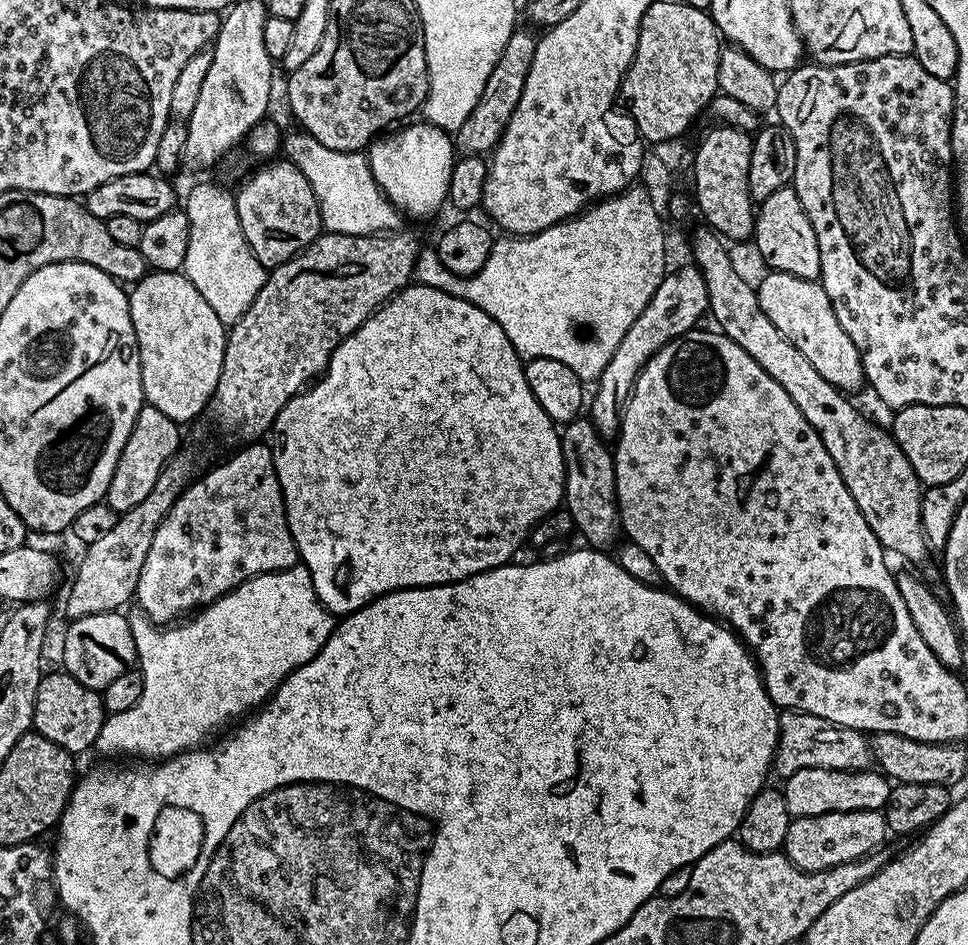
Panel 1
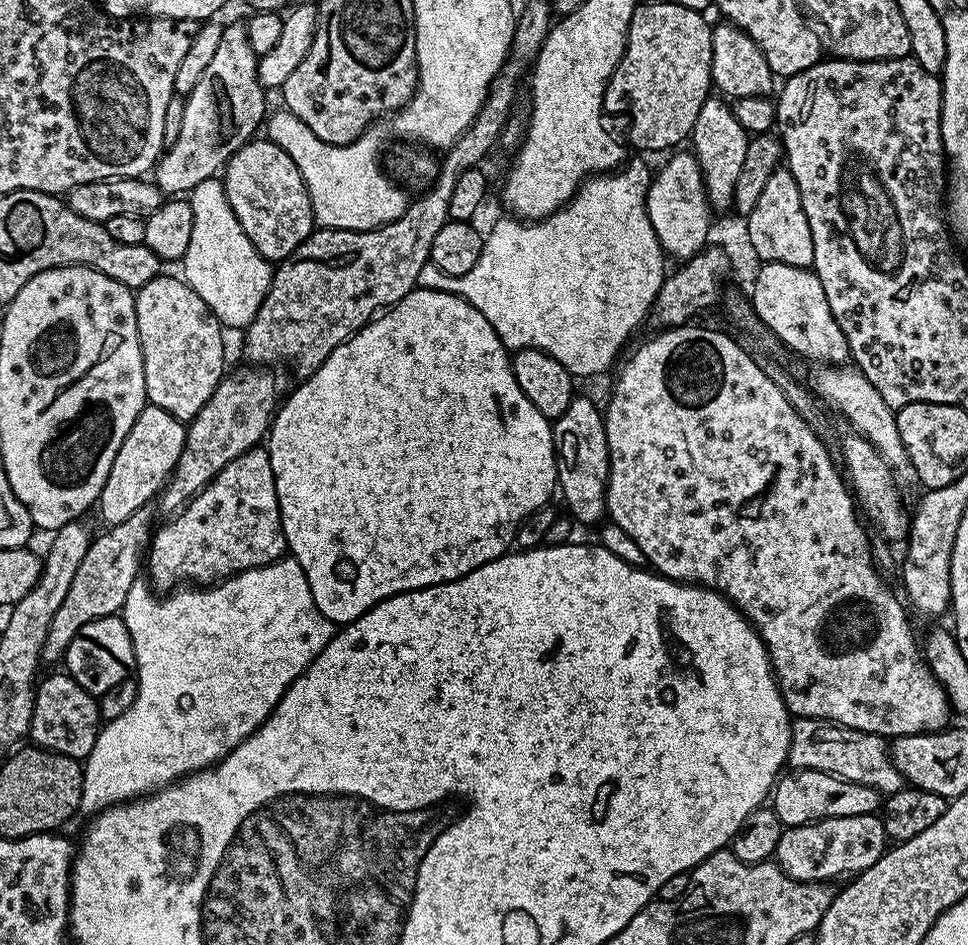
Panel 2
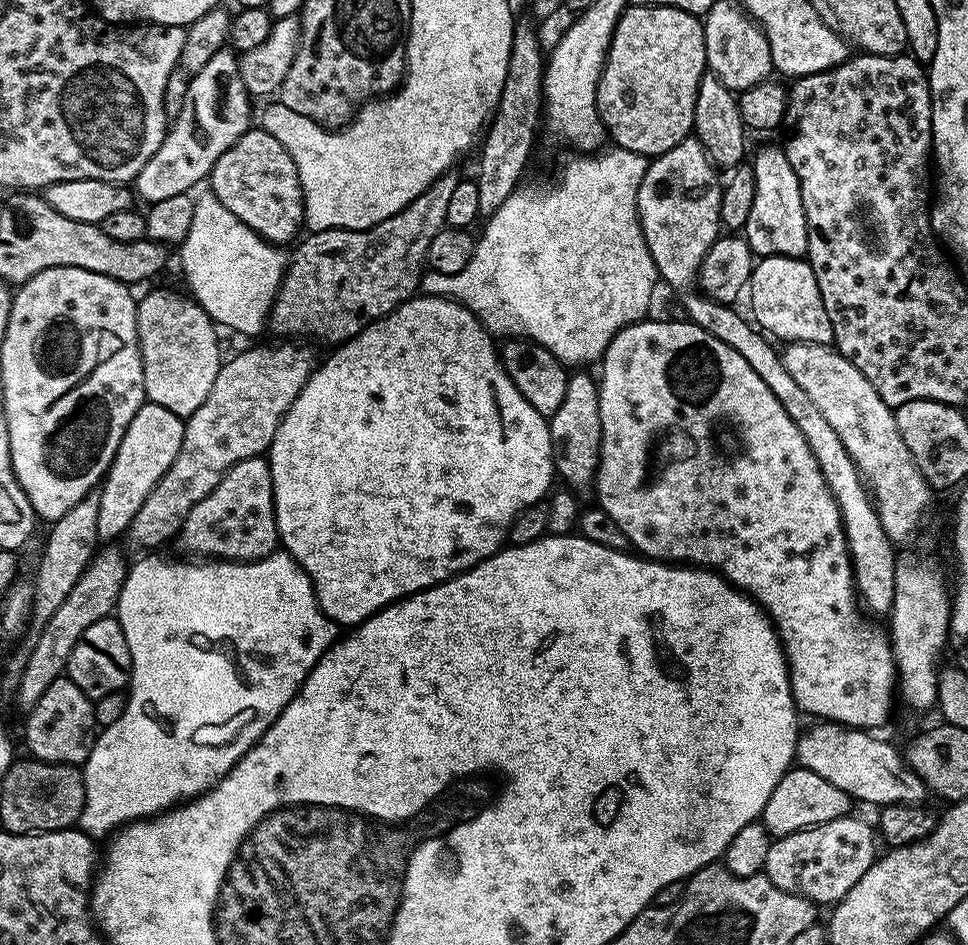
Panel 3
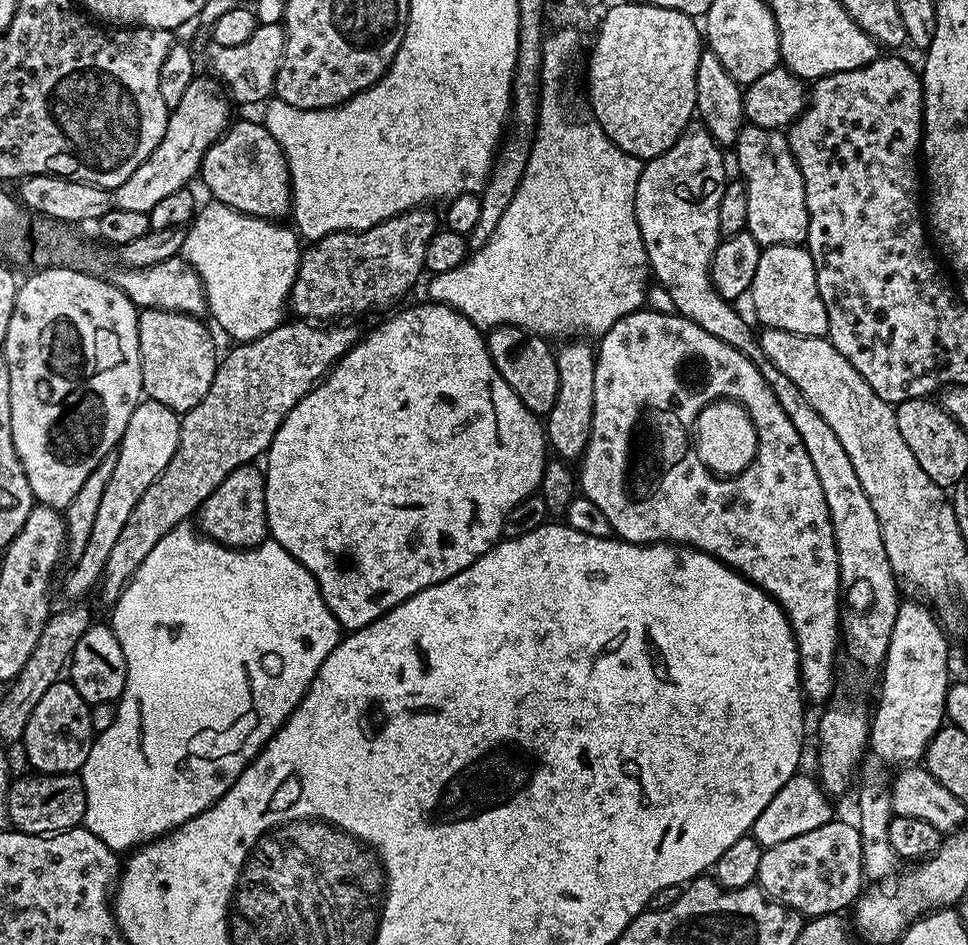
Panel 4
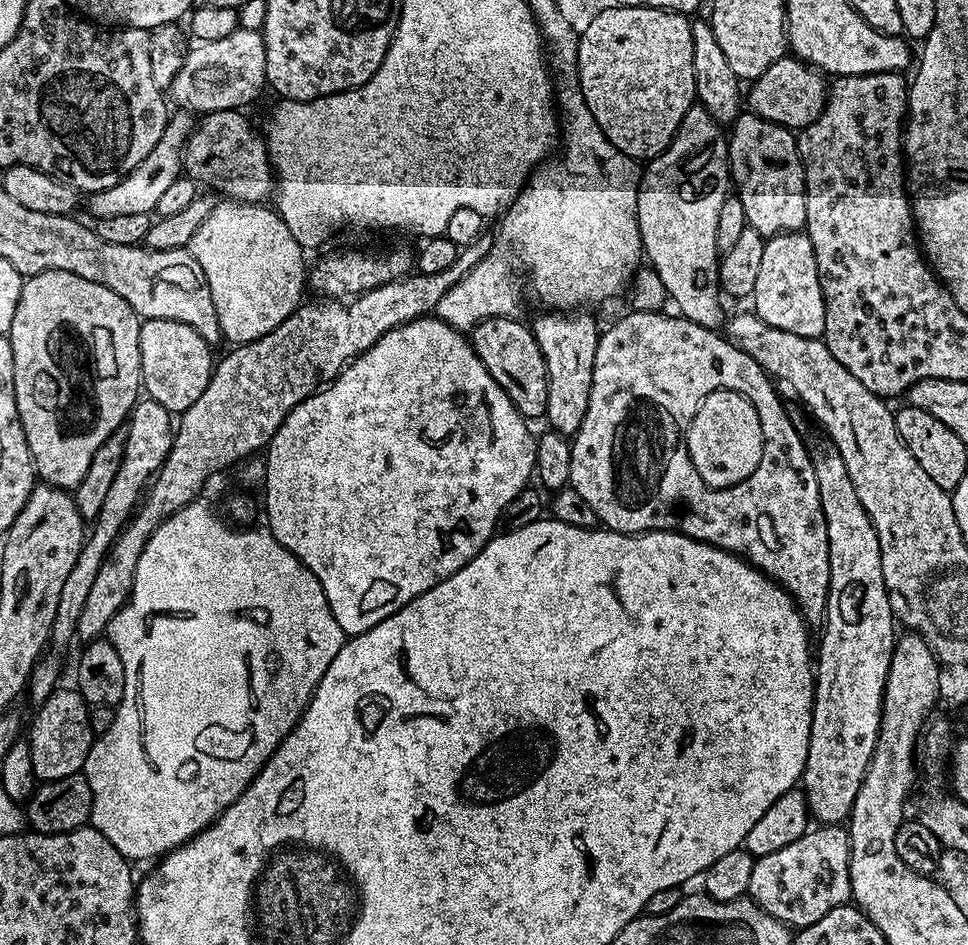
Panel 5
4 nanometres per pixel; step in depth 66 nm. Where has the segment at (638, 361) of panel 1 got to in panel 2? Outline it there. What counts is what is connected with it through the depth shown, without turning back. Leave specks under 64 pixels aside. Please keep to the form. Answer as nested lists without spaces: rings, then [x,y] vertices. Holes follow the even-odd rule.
[[[717,246],[701,248],[696,255],[692,256],[689,260],[683,261],[677,268],[680,268],[677,272],[669,271],[665,275],[662,286],[658,290],[658,298],[652,303],[650,324],[653,324],[653,329],[678,328],[696,318],[692,316],[698,315],[697,317],[699,317],[701,314],[714,309],[712,307],[715,306],[716,299],[719,298],[720,291],[724,288],[724,279],[729,278],[731,273],[730,259],[726,256],[725,251]]]

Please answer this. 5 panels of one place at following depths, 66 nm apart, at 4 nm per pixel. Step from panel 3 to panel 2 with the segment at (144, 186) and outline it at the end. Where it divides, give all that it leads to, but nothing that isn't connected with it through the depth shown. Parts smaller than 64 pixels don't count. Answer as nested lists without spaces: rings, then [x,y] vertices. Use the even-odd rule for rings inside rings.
[[[243,23],[232,24],[224,28],[222,34],[222,40],[218,45],[218,50],[214,53],[213,61],[207,66],[206,70],[202,71],[202,78],[198,78],[198,86],[194,86],[194,90],[185,99],[185,113],[182,121],[182,132],[180,133],[178,140],[166,148],[166,151],[161,155],[160,159],[156,161],[154,165],[154,182],[159,186],[161,192],[165,194],[188,194],[194,186],[198,186],[198,182],[206,182],[213,179],[223,169],[224,165],[228,163],[228,159],[232,157],[235,152],[240,149],[244,144],[247,144],[249,140],[253,139],[257,135],[256,127],[259,126],[263,120],[266,120],[266,112],[264,116],[264,95],[266,95],[265,89],[261,87],[259,82],[259,75],[256,72],[257,59],[254,54],[254,50],[250,48],[250,42],[248,41],[248,30]]]

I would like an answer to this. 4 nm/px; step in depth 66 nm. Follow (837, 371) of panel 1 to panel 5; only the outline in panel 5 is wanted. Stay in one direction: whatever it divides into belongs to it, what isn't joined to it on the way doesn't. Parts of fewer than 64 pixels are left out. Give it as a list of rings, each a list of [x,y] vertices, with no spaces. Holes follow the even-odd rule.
[[[803,231],[784,232],[781,236],[765,239],[758,282],[754,282],[750,303],[757,316],[762,317],[770,326],[778,326],[778,330],[823,337],[826,310],[818,278],[818,262],[814,258],[814,246],[807,234]]]

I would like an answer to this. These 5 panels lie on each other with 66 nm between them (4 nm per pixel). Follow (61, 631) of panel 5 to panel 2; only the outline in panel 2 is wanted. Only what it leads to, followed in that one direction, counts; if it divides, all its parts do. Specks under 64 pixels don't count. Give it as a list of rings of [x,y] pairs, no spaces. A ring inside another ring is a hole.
[[[145,403],[138,418],[134,418],[134,426],[130,426],[130,434],[122,438],[122,446],[118,446],[114,466],[110,466],[110,474],[106,478],[106,486],[102,486],[98,509],[105,525],[126,522],[134,510],[145,507],[148,499],[152,495],[153,499],[167,485],[184,449],[185,435],[185,421],[174,418],[174,414],[166,414],[166,410],[158,406]]]

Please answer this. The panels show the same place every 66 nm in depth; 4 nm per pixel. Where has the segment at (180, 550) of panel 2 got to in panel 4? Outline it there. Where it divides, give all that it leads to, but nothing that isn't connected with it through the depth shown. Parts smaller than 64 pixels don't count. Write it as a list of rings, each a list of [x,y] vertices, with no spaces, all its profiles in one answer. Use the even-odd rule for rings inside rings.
[[[256,466],[236,468],[218,485],[200,506],[198,513],[198,528],[203,535],[210,540],[217,540],[219,544],[225,544],[227,548],[252,548],[255,544],[263,544],[269,539],[268,515],[266,514],[266,494],[264,493],[265,473],[256,469]]]

